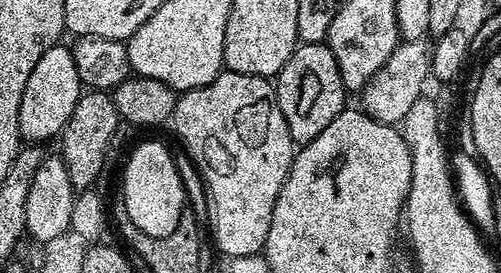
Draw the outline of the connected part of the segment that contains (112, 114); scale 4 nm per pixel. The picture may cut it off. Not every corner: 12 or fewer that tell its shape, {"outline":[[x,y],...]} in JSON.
{"outline":[[83,92],[60,134],[75,190],[107,168],[119,122],[109,92]]}

